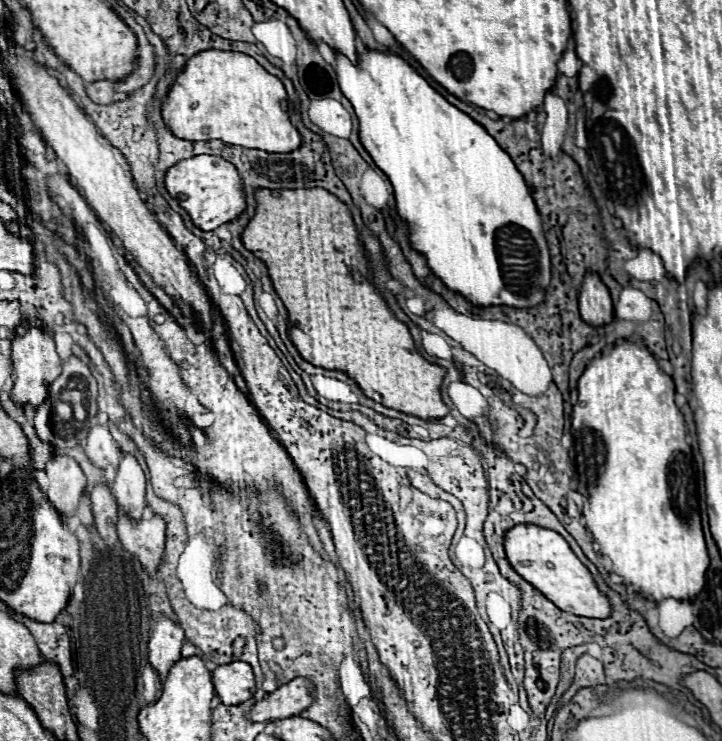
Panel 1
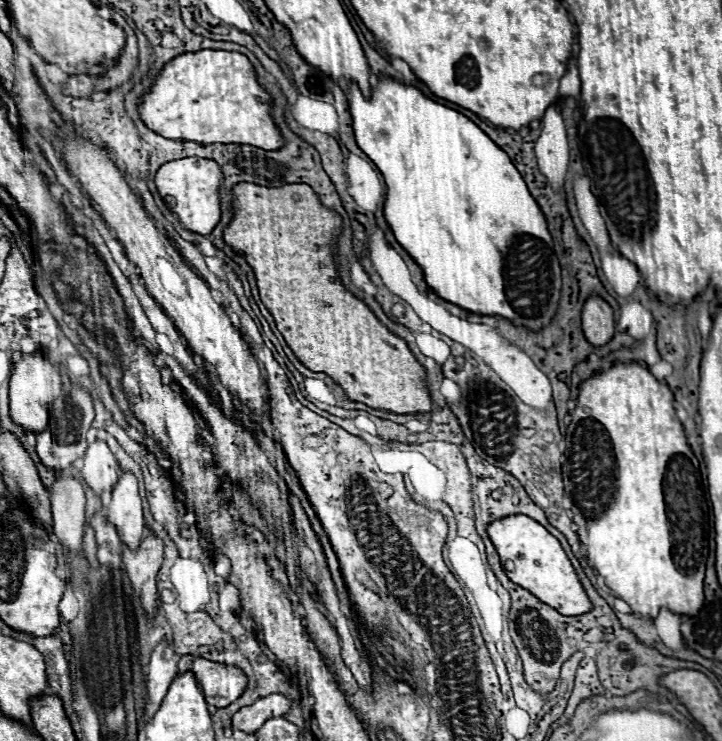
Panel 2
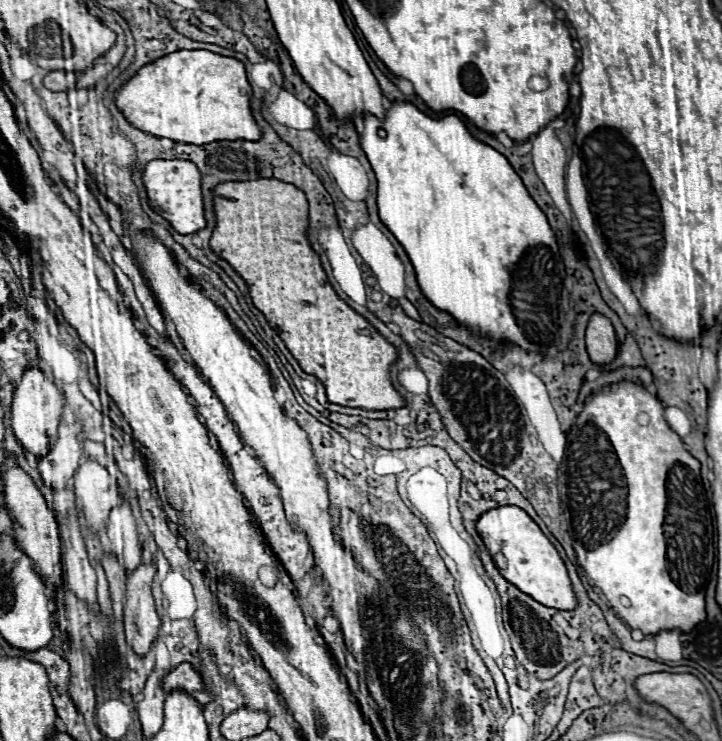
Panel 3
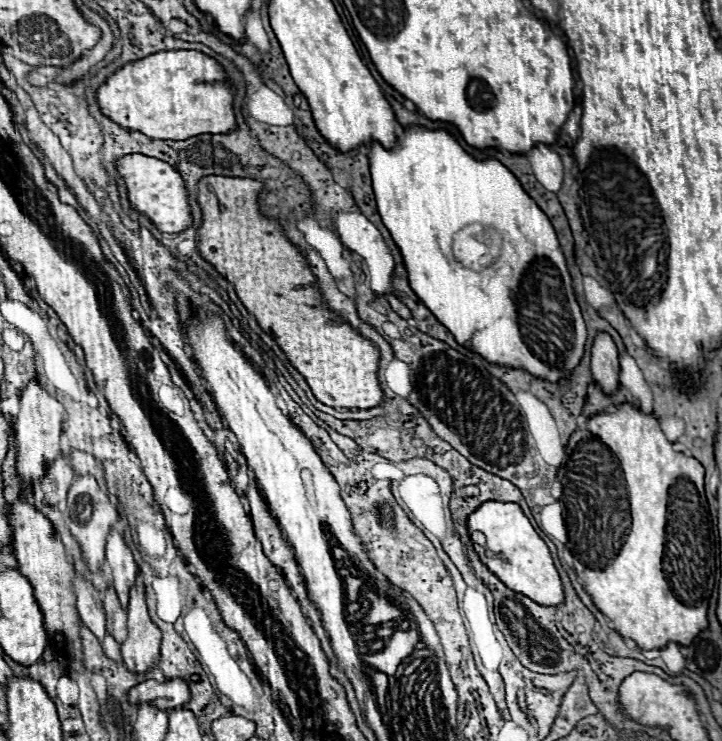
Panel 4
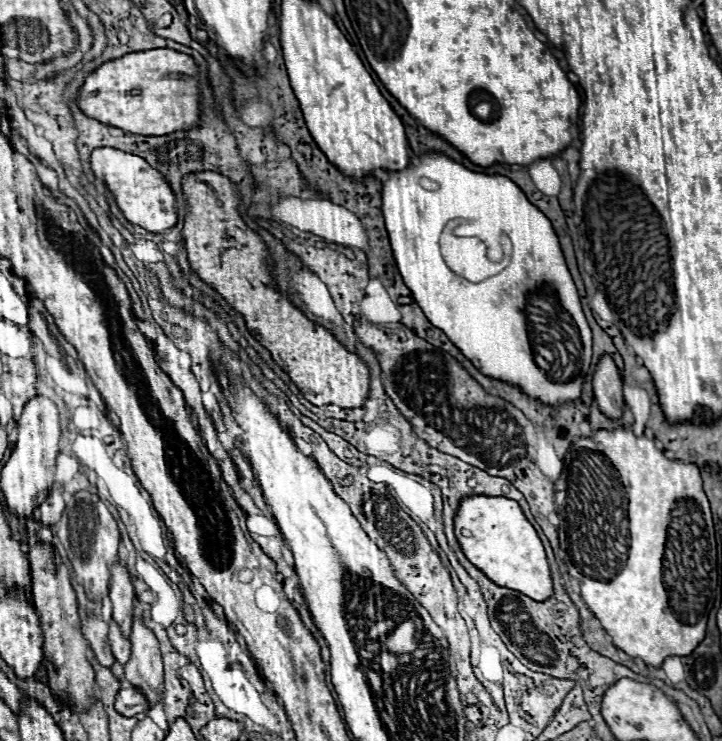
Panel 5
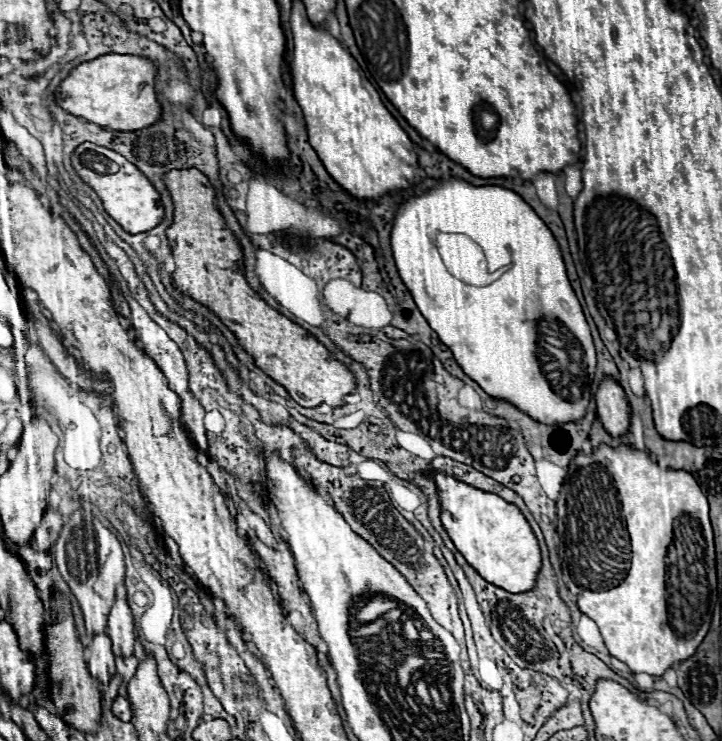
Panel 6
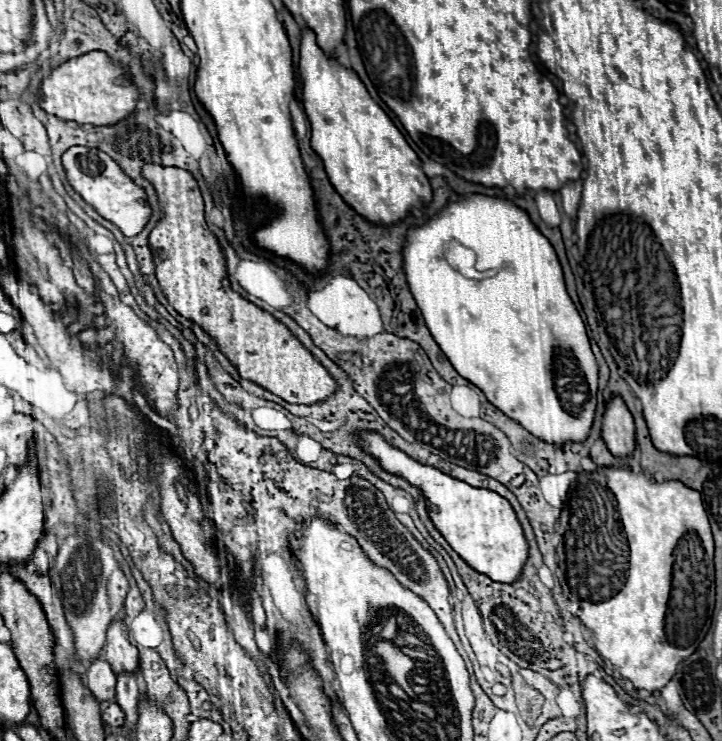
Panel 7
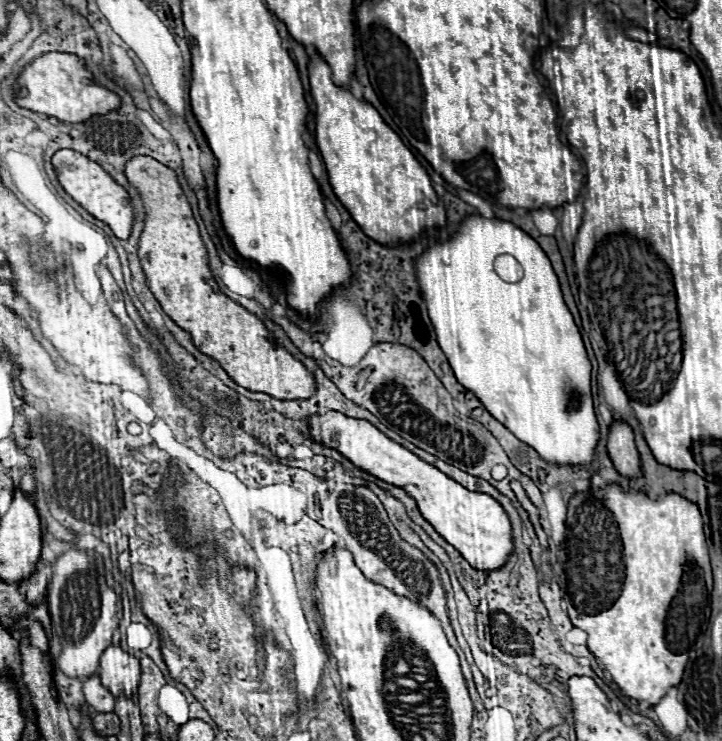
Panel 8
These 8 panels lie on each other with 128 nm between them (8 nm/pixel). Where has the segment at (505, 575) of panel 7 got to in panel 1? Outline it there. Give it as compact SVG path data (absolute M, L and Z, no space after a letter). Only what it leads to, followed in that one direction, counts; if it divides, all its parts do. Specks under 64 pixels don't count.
M532 524L514 526L504 538L504 548L512 568L536 590L540 590L548 600L552 600L560 610L584 618L612 616L612 604L608 596L600 592L590 570L578 560L578 556L558 532Z

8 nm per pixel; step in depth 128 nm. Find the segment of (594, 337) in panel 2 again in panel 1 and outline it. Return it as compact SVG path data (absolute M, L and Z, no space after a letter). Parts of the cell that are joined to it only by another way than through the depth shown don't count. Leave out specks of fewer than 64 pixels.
M596 272L584 276L580 290L580 314L590 326L604 326L614 318L610 292Z

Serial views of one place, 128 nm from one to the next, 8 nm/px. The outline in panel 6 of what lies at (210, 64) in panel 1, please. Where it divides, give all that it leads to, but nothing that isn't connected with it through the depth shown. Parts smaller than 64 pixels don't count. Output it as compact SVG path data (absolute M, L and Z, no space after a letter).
M104 54L92 62L84 62L84 64L76 66L70 72L70 76L66 80L62 80L60 88L56 90L56 102L66 112L86 118L88 122L94 122L96 126L106 126L110 130L142 130L142 128L158 124L162 120L162 104L158 102L156 90L154 90L156 74L158 74L158 66L144 56Z

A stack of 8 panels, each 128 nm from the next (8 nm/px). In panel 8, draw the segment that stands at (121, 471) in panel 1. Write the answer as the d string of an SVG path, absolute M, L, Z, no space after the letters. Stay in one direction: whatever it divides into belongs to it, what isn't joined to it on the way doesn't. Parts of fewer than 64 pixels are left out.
M110 644L100 658L102 684L114 696L134 696L140 682L140 662L122 646Z

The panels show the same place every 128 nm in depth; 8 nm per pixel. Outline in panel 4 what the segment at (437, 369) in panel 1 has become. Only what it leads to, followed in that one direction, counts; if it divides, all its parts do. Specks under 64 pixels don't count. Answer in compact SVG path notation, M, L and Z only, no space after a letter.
M202 178L198 202L202 206L202 226L198 228L198 246L204 260L216 266L216 270L234 284L238 298L256 316L262 330L270 330L286 352L292 366L306 378L314 396L332 408L360 408L370 410L384 402L384 392L378 382L378 362L380 350L362 334L358 334L342 316L332 312L322 298L302 250L294 246L278 220L266 218L260 212L260 192L264 192L262 182L252 178Z

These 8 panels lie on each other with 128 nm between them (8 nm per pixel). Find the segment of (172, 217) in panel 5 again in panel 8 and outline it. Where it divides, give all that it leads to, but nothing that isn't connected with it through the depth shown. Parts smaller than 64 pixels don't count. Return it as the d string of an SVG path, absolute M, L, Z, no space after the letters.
M58 150L52 156L52 164L66 194L70 194L94 218L106 222L120 240L126 240L130 236L134 226L134 208L130 204L130 194L98 162L86 158L84 154L78 154L76 150Z

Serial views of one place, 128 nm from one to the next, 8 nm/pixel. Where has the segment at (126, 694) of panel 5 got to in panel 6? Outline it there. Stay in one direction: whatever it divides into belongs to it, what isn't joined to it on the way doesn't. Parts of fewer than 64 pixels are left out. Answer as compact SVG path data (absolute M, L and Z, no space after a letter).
M118 696L118 698L114 700L114 704L112 704L112 712L114 712L120 720L130 722L130 720L132 720L132 706L130 706L130 700L124 698L124 696Z

